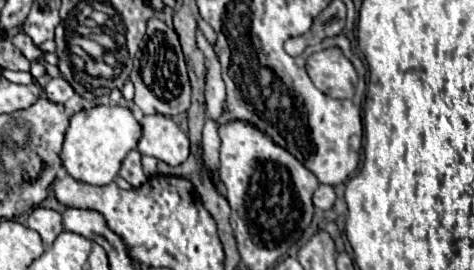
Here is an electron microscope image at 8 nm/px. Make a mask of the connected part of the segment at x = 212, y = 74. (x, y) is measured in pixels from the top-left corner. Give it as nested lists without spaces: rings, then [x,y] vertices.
[[[198,28],[196,34],[197,46],[206,57],[206,108],[210,118],[218,118],[222,112],[222,104],[226,98],[224,82],[220,76],[220,64],[214,56],[213,46],[207,41],[202,31]]]

